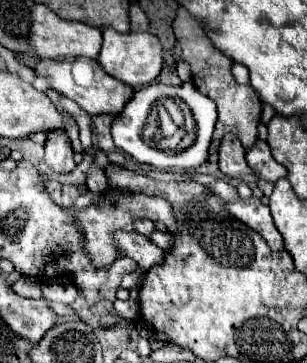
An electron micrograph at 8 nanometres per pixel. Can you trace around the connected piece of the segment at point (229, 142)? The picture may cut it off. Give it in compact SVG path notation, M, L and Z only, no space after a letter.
M232 135L224 137L220 143L218 155L220 155L220 161L218 161L220 171L226 173L228 177L238 177L244 181L254 181L254 183L258 181L254 171L248 167L246 159L244 159L246 149L242 147L242 143L236 137L232 137Z

